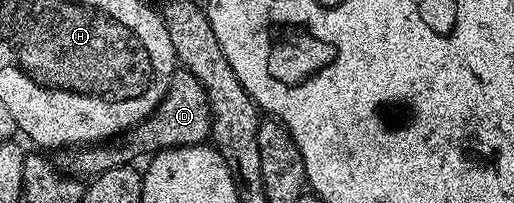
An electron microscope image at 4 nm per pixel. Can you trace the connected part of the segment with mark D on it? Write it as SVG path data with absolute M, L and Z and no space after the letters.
M177 67L176 72L170 78L170 86L166 90L162 102L142 123L136 125L134 130L129 130L108 143L97 142L87 146L63 149L62 156L64 156L65 164L63 164L63 167L77 178L95 178L106 170L114 170L115 168L131 165L133 162L136 162L132 160L138 159L139 156L145 155L144 157L147 157L149 154L162 152L165 148L181 148L186 144L205 143L211 135L212 115L210 114L210 102L206 98L206 90L202 86L202 82L198 82L198 78L194 78L194 74L190 74L184 68Z

